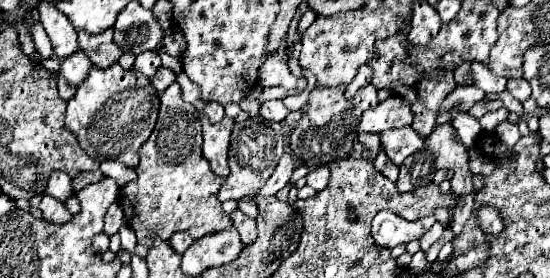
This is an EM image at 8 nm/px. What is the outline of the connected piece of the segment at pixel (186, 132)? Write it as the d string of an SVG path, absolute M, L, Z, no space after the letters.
M179 83L169 85L165 89L165 93L161 95L161 109L159 109L157 125L155 125L151 137L147 139L147 143L139 151L141 161L135 167L137 179L123 185L121 193L119 193L119 205L125 213L127 225L135 231L139 245L151 247L155 239L167 241L169 235L173 235L175 231L187 231L193 239L199 239L203 235L221 233L221 231L227 231L233 227L229 215L223 211L221 201L217 199L217 191L225 183L225 177L217 177L211 171L209 161L203 157L201 143L203 143L203 135L201 135L199 111L181 99L181 85Z

